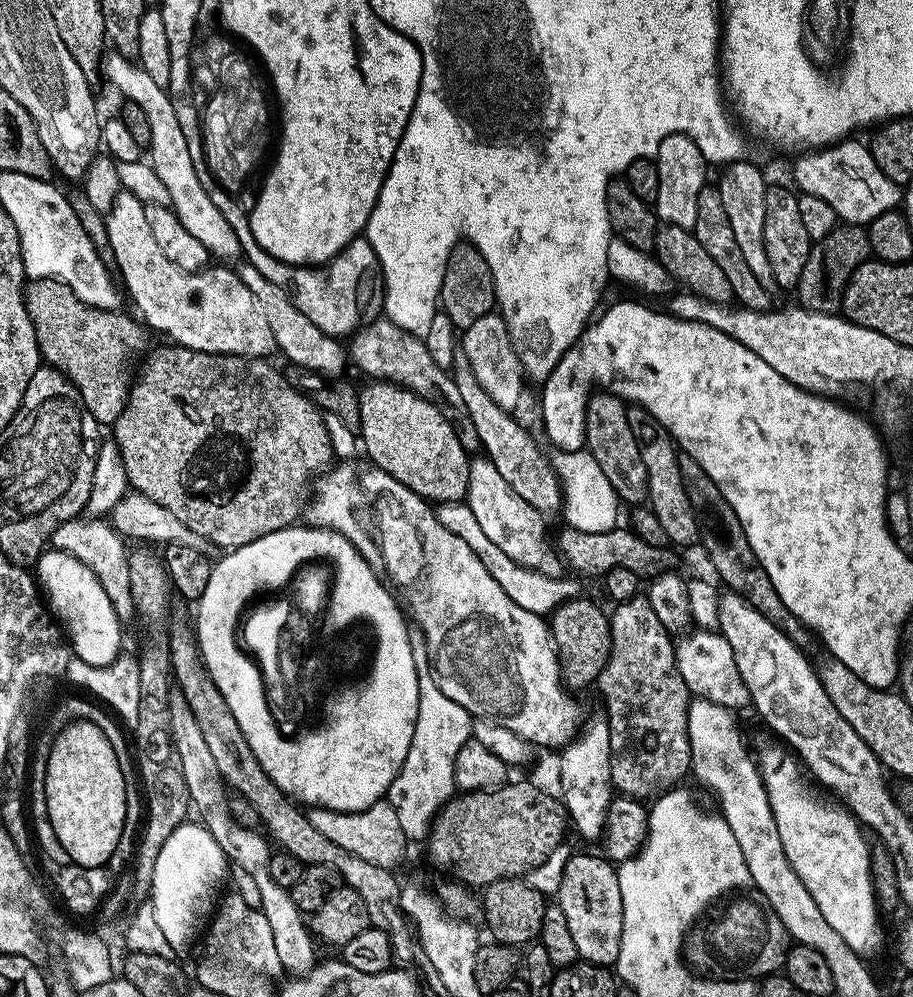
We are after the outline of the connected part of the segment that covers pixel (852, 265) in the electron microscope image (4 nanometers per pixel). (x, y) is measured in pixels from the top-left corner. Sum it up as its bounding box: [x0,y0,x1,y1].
[794,222,869,313]

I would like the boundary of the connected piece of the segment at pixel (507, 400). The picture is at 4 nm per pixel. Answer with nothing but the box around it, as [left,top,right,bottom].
[462,311,526,413]

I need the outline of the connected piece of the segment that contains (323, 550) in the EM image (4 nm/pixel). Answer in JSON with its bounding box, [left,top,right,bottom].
[194,526,418,812]

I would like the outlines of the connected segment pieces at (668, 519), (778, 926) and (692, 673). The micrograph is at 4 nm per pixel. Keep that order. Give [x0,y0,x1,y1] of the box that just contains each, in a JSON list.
[[628,407,700,545],[710,898,790,980],[674,631,749,710]]

